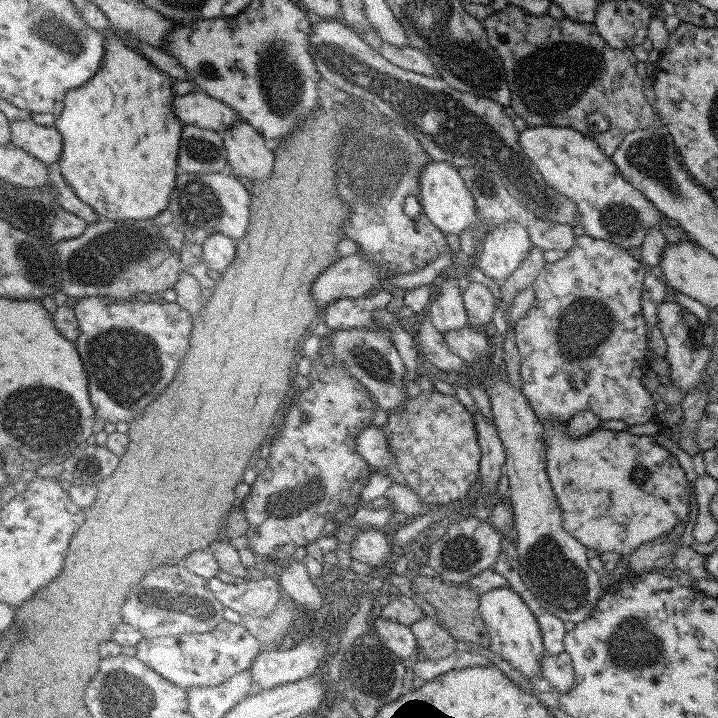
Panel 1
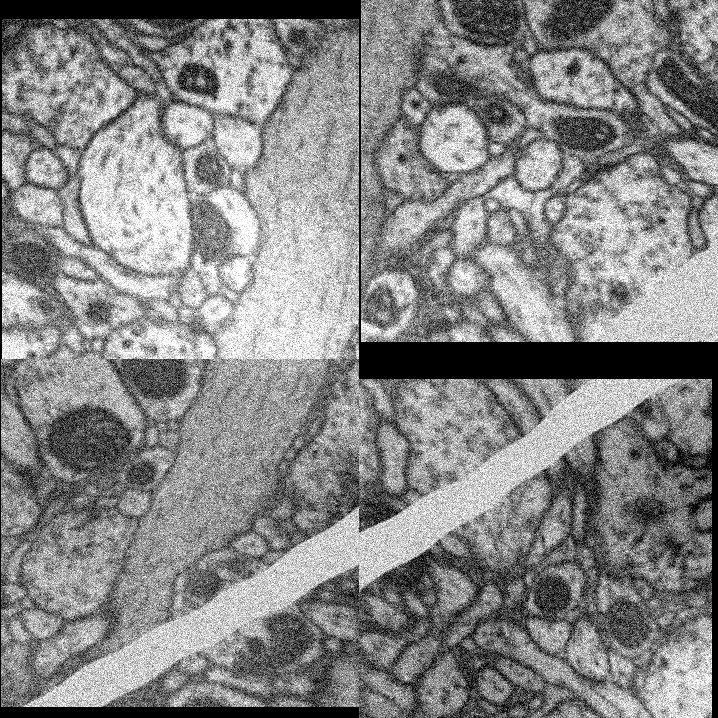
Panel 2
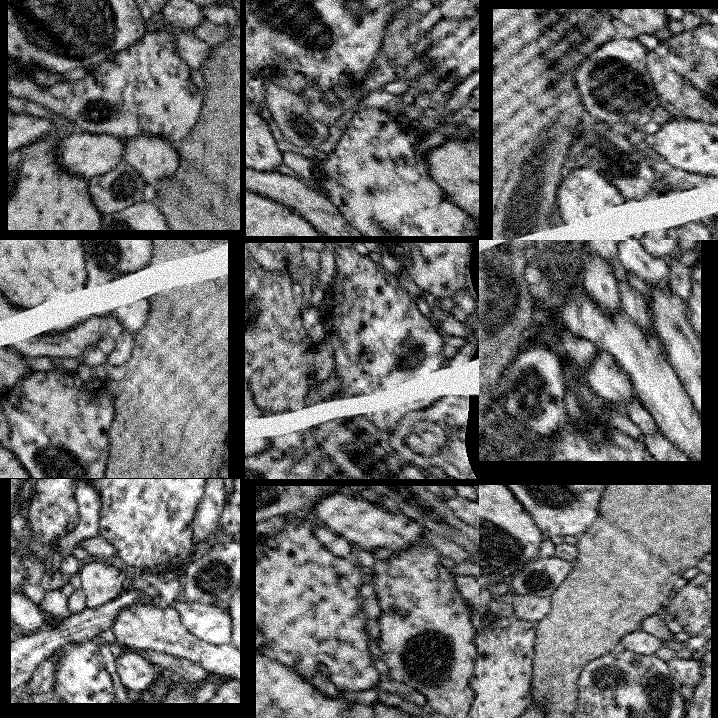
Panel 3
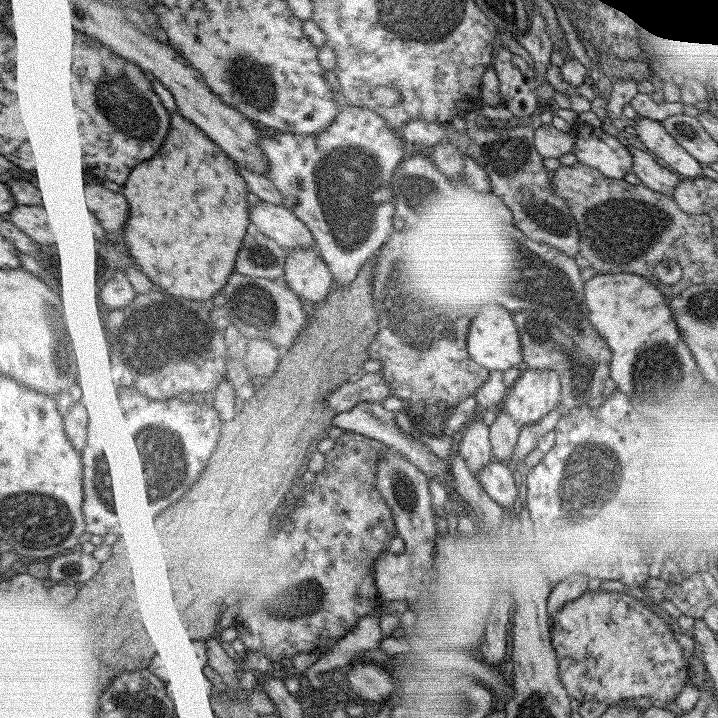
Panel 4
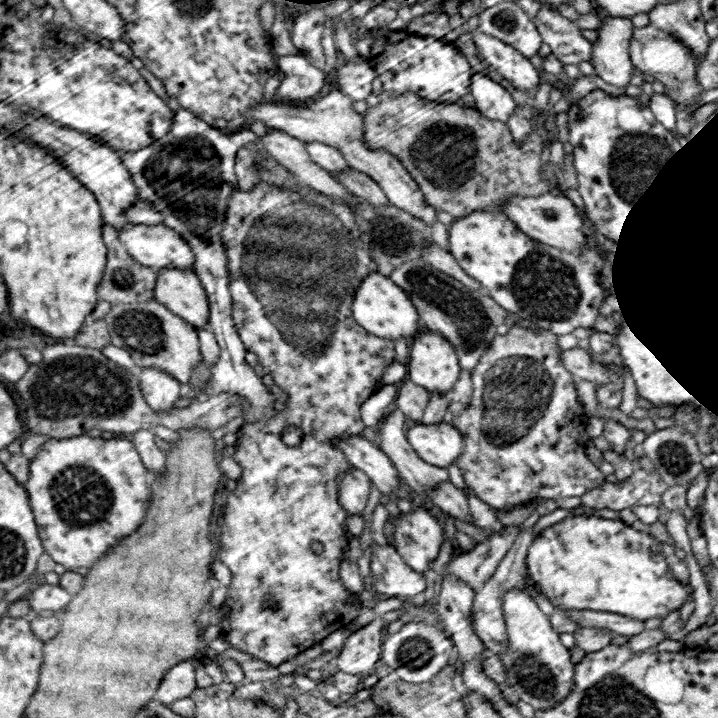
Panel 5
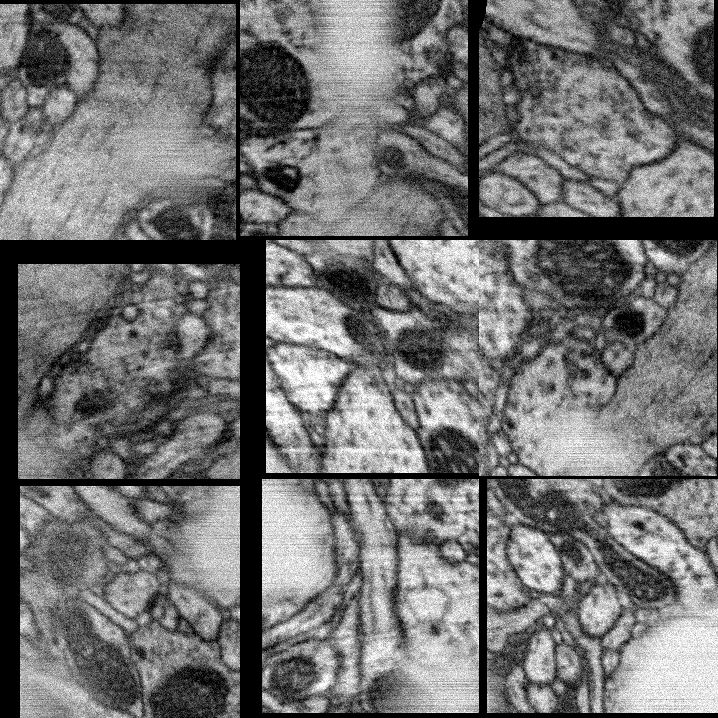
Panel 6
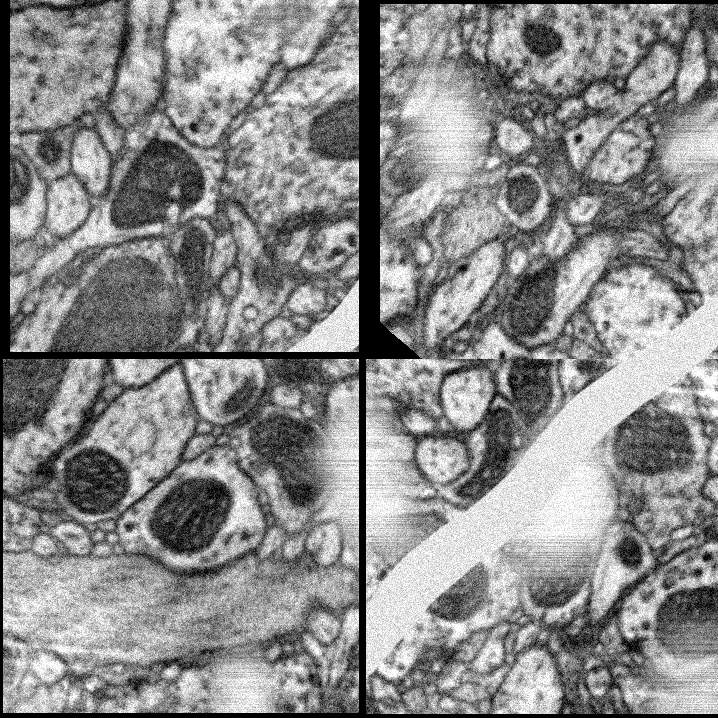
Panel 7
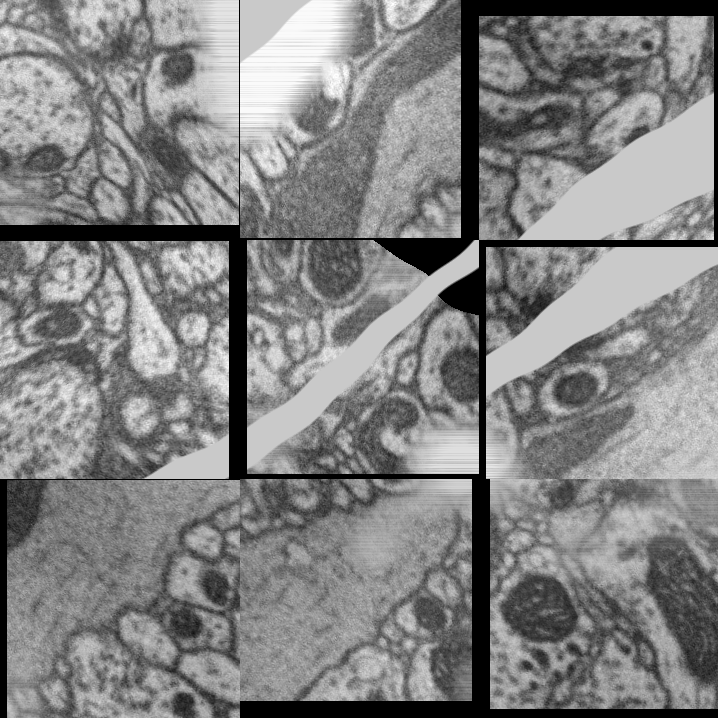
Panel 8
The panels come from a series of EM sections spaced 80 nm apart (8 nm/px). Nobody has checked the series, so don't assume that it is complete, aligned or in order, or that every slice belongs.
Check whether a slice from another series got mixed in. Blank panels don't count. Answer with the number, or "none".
none

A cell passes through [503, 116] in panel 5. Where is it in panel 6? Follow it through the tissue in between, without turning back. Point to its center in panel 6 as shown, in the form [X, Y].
[193, 607]

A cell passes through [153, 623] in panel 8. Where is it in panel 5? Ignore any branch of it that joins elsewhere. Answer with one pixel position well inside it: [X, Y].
[180, 292]

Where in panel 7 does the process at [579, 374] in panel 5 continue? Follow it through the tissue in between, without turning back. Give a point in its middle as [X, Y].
[493, 652]

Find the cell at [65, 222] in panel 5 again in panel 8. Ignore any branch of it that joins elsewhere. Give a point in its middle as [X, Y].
[38, 118]

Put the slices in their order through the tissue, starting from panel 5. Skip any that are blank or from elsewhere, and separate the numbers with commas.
5, 7, 4, 1, 6, 2, 3, 8

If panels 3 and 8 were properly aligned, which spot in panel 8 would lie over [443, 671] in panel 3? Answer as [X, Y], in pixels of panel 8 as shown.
[537, 593]

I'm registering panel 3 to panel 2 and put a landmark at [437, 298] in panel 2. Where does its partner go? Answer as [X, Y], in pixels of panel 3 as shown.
[596, 406]

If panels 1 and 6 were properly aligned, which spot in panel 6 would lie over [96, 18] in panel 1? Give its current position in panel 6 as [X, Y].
[659, 101]

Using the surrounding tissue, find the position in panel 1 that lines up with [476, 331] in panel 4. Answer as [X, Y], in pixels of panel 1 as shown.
[433, 199]

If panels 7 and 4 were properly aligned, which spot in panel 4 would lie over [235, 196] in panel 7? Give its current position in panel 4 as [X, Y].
[413, 124]

